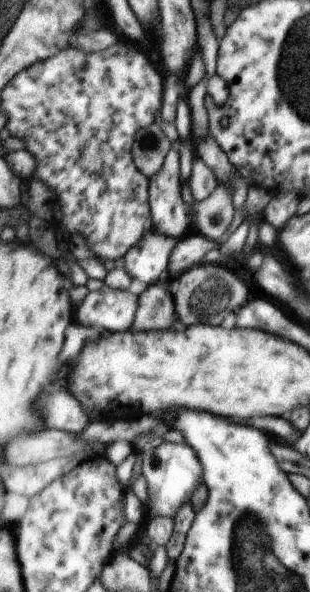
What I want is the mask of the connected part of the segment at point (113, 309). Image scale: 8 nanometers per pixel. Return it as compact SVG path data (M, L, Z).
M104 284L95 291L89 291L81 302L76 310L76 320L80 324L102 324L104 330L116 332L126 330L128 324L132 324L137 296Z

